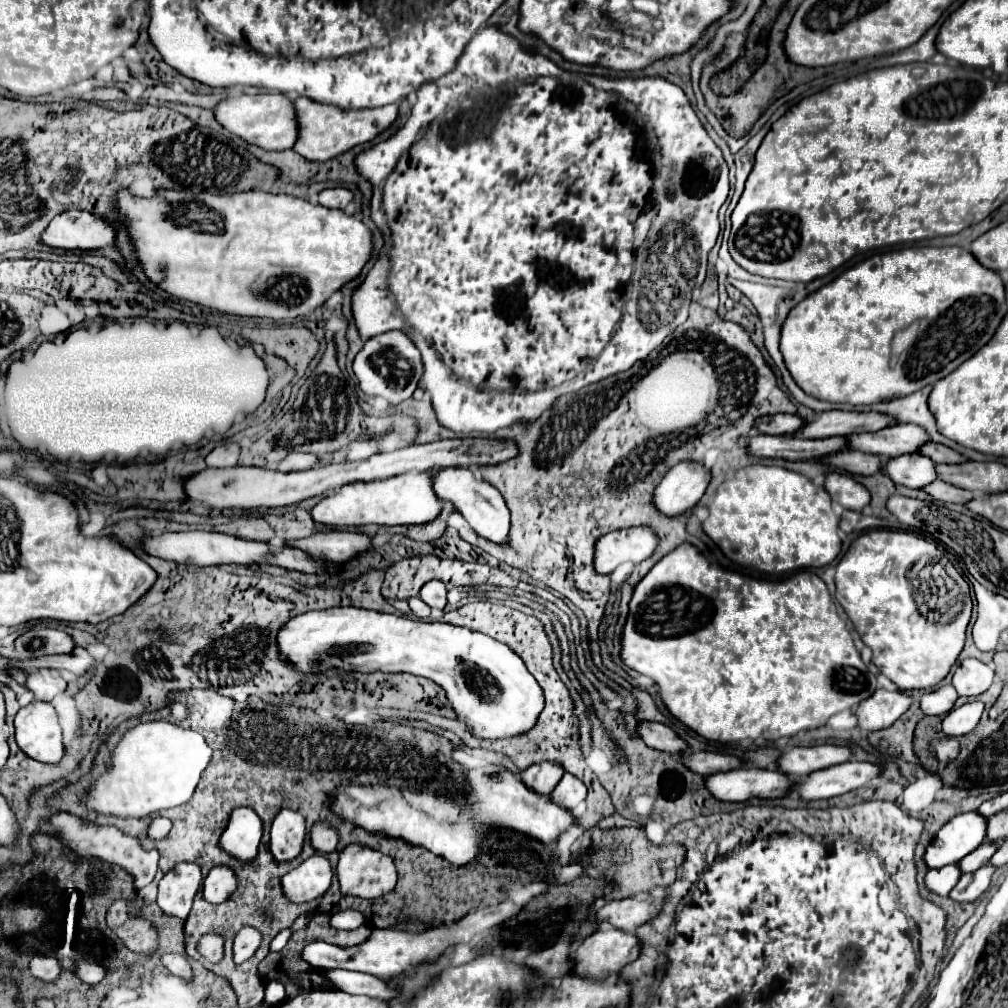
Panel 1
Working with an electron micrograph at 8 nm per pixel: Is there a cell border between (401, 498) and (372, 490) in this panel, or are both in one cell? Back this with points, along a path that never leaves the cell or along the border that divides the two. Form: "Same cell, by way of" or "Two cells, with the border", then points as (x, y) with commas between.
Same cell, by way of (387, 496)

